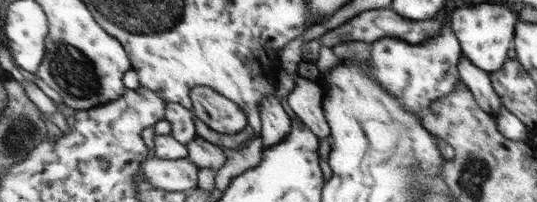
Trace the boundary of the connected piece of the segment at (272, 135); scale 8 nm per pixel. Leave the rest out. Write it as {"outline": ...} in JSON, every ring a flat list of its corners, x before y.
{"outline":[[272,94,262,100,261,110,263,114,261,142,263,149,268,149,288,138,293,124,276,96]]}

